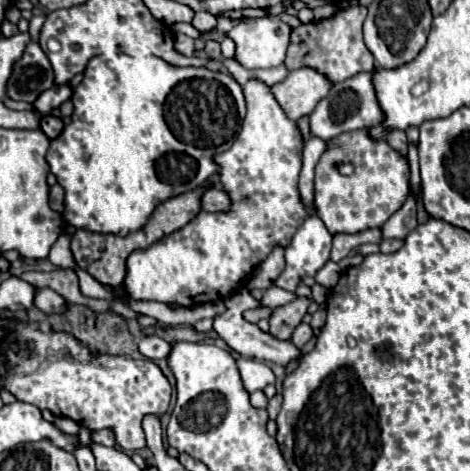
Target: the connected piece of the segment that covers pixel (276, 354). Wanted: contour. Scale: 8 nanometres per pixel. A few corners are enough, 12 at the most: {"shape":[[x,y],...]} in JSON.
{"shape":[[247,288],[229,298],[213,328],[241,356],[285,366],[299,358],[291,342],[243,318],[259,306]]}

